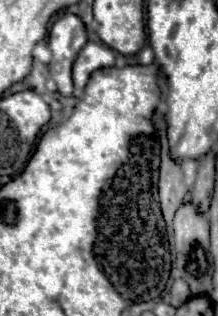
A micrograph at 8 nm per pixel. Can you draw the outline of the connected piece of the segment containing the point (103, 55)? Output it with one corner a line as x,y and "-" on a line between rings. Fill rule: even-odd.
87,42
73,62
73,84
75,84
77,94
83,92
91,72
105,68
105,66
113,66
113,64
115,64
115,54
111,48
103,44

